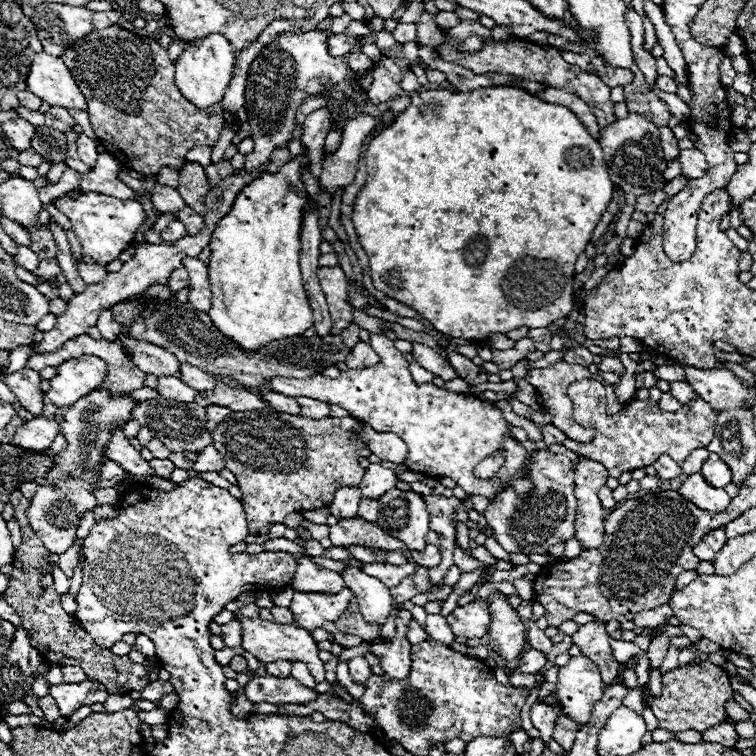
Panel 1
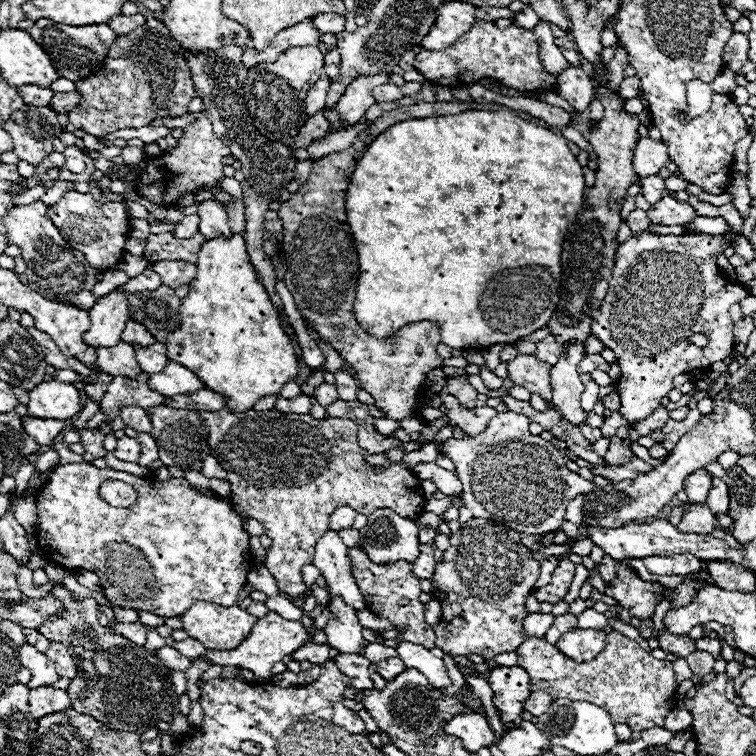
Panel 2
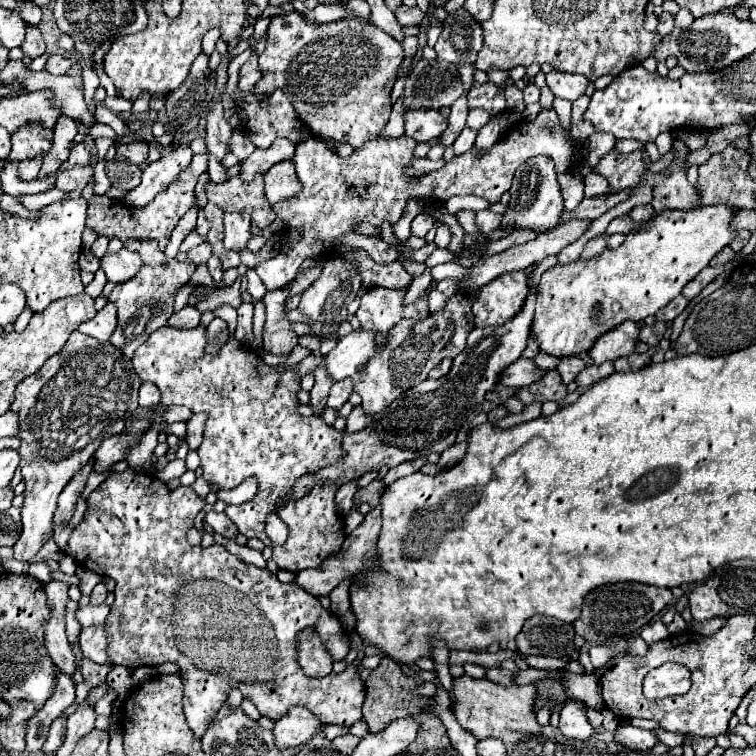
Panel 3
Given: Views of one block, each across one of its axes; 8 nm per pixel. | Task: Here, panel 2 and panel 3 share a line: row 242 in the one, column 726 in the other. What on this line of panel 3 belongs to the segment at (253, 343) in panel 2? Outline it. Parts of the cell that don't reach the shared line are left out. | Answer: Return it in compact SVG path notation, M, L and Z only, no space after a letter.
M712 204L698 206L694 210L664 210L660 216L644 224L640 230L630 232L624 244L616 250L604 250L602 256L592 260L576 260L566 266L554 266L542 274L538 284L538 302L532 324L532 334L540 342L540 350L552 356L574 356L584 354L598 336L622 324L624 320L640 322L650 314L656 314L664 308L674 296L682 292L682 288L696 278L696 274L708 266L708 262L734 240L734 232L730 230L730 222L738 212L736 206L730 204Z

